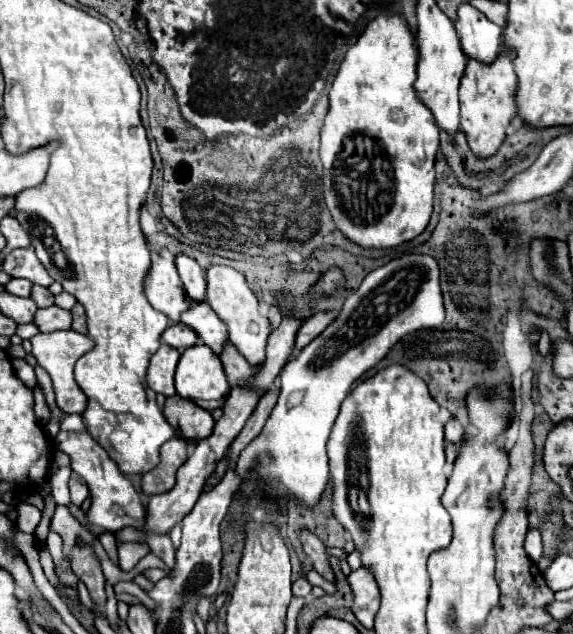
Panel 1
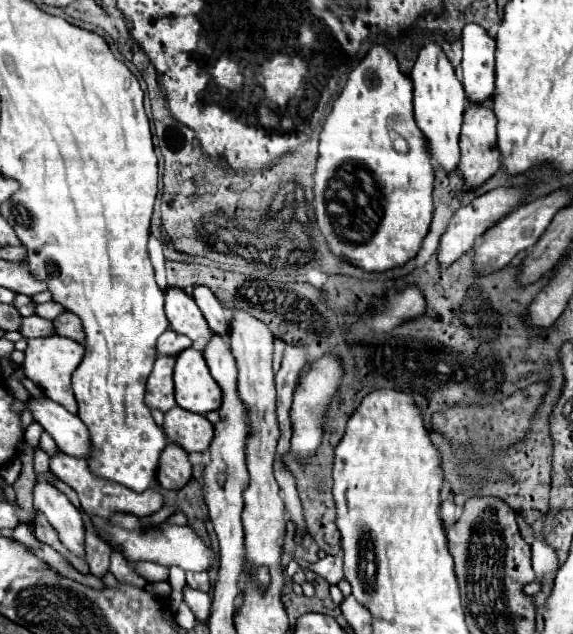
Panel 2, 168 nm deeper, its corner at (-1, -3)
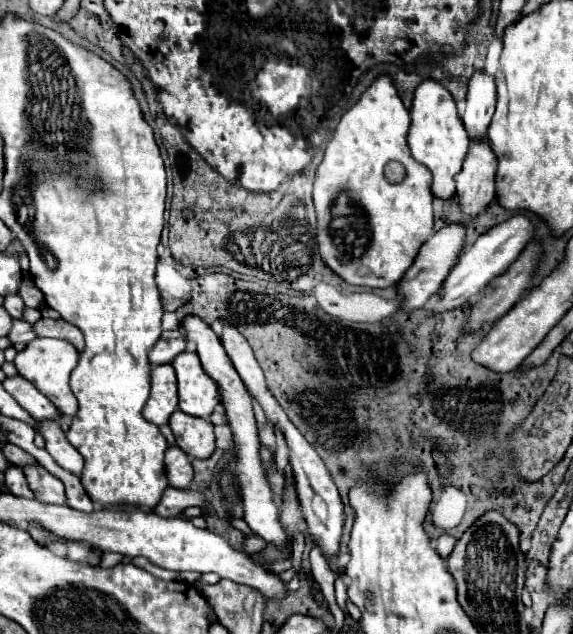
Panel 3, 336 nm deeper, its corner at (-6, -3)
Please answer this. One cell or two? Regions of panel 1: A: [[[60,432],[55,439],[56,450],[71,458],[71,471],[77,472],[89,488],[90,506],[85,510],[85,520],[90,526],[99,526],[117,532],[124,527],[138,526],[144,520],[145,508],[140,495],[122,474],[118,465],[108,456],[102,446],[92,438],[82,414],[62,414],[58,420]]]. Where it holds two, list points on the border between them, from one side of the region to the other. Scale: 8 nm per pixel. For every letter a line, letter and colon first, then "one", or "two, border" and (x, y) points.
A: two, border (60, 431), (74, 431), (88, 433)

